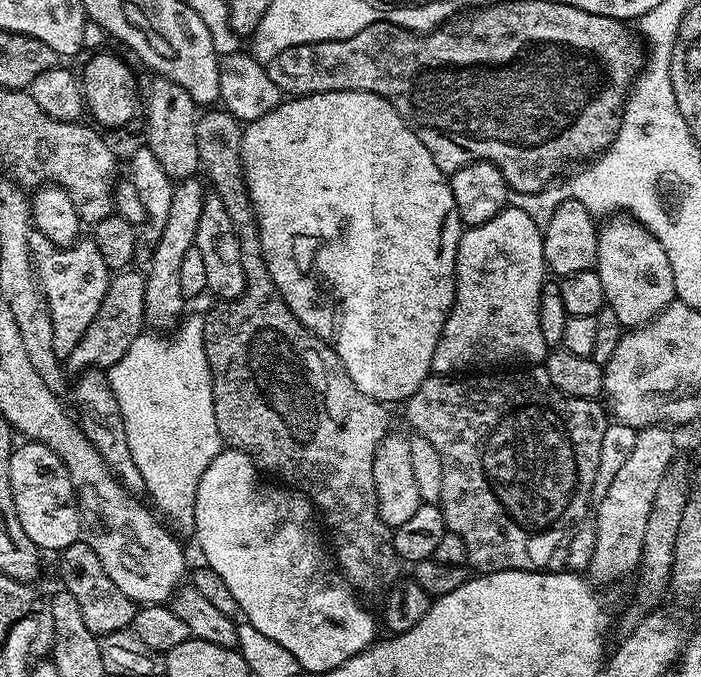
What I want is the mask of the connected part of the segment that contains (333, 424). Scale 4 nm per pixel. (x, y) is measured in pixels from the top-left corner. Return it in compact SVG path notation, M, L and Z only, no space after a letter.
M216 106L211 110L201 111L197 115L196 133L198 134L198 158L200 159L200 167L203 175L208 175L209 181L207 180L207 183L210 185L210 188L210 183L212 183L211 191L221 200L223 208L226 209L226 214L230 214L230 218L234 222L234 234L238 234L238 246L242 250L242 258L240 259L242 262L242 274L244 275L244 289L242 290L242 294L236 300L226 300L217 303L217 308L210 309L208 316L205 315L203 317L206 362L212 375L214 418L218 422L221 441L227 447L237 448L246 453L247 456L251 456L269 477L279 478L285 485L305 493L308 499L311 500L313 509L322 517L323 527L325 524L328 527L329 534L332 535L330 548L334 553L334 559L340 571L344 573L345 580L352 585L357 593L363 594L365 597L367 597L366 595L377 595L376 597L379 597L381 594L387 592L402 576L402 572L400 572L402 561L394 550L394 542L392 541L393 529L388 528L386 522L382 522L382 518L378 514L378 498L374 490L374 454L378 450L380 443L384 441L384 437L389 435L390 432L390 428L388 428L388 412L384 409L387 407L381 401L370 398L370 394L362 394L362 390L358 390L358 386L354 386L350 374L346 374L346 370L342 366L342 362L338 358L336 351L314 335L292 313L290 306L286 306L286 302L282 298L278 286L274 286L274 278L270 278L270 270L266 266L266 258L262 254L262 242L260 241L260 231L258 230L258 222L256 221L256 211L252 205L252 199L248 193L246 178L244 177L244 163L242 162L242 138L244 134L241 121L234 119L229 112L224 111L223 107Z

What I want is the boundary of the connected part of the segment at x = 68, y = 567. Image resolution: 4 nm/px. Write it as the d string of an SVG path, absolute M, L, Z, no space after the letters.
M83 542L71 544L59 553L60 580L63 591L74 594L78 607L82 610L82 619L86 622L86 630L90 630L97 638L111 632L123 632L136 616L137 605L114 582L110 582L110 574L102 570L102 562L98 562L98 554L90 550L90 546Z

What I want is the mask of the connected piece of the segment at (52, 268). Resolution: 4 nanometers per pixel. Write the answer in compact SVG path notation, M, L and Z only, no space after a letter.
M32 230L28 234L28 245L32 251L32 267L36 269L36 279L48 301L48 313L52 315L54 354L67 358L74 346L82 342L86 326L94 322L94 314L98 314L98 306L102 306L110 270L106 262L102 262L102 254L98 254L98 246L91 238L81 238L66 248L59 248L54 242L50 242L50 238Z

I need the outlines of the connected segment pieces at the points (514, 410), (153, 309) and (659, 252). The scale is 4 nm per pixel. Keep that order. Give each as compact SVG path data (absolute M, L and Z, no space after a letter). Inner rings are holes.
M520 370L517 376L480 376L484 374L468 374L463 378L453 378L448 374L432 374L423 380L413 396L406 401L408 407L408 424L415 435L426 438L434 450L438 450L438 458L442 458L442 494L440 509L449 532L458 534L462 542L466 542L468 564L480 574L490 572L508 572L511 568L519 572L542 572L560 570L568 559L570 538L574 538L574 530L590 514L593 503L592 487L594 474L598 474L598 453L602 451L602 434L606 434L606 426L610 422L609 413L599 399L574 398L563 396L543 375L527 376L527 371Z
M189 178L179 181L173 187L166 226L162 226L162 234L158 238L158 242L151 245L150 248L152 257L148 260L148 272L146 271L144 279L146 286L144 318L147 327L152 330L171 329L181 319L180 311L186 307L180 284L181 263L183 256L186 255L186 250L190 250L195 245L198 234L198 218L202 216L202 202L206 195L205 185L203 183L200 185L198 181L199 179Z
M612 218L608 222L605 228L603 225L599 229L598 258L594 271L602 278L605 305L618 314L618 322L622 322L628 330L641 328L676 300L670 258L666 258L662 242L651 236L643 224L628 218Z

